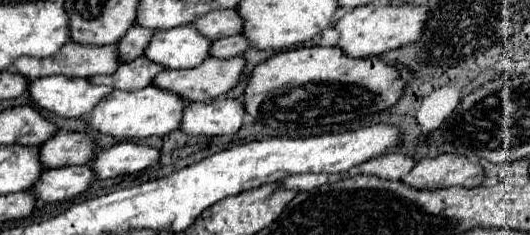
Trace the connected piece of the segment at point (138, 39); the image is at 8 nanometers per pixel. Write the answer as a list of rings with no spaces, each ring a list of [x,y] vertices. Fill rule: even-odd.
[[[141,25],[131,27],[131,31],[127,31],[127,35],[117,43],[121,61],[129,63],[129,61],[141,57],[143,51],[147,49],[147,45],[151,43],[153,33],[155,33],[153,29],[147,29],[147,27],[141,27]]]

